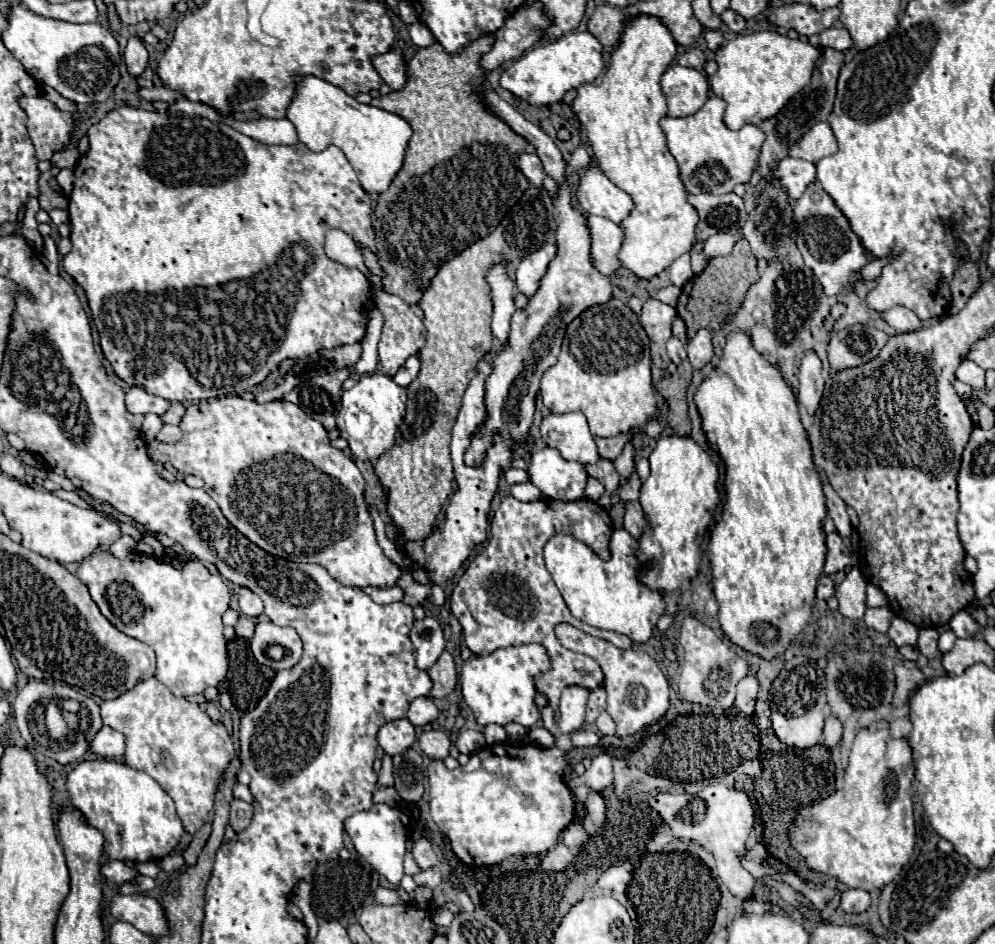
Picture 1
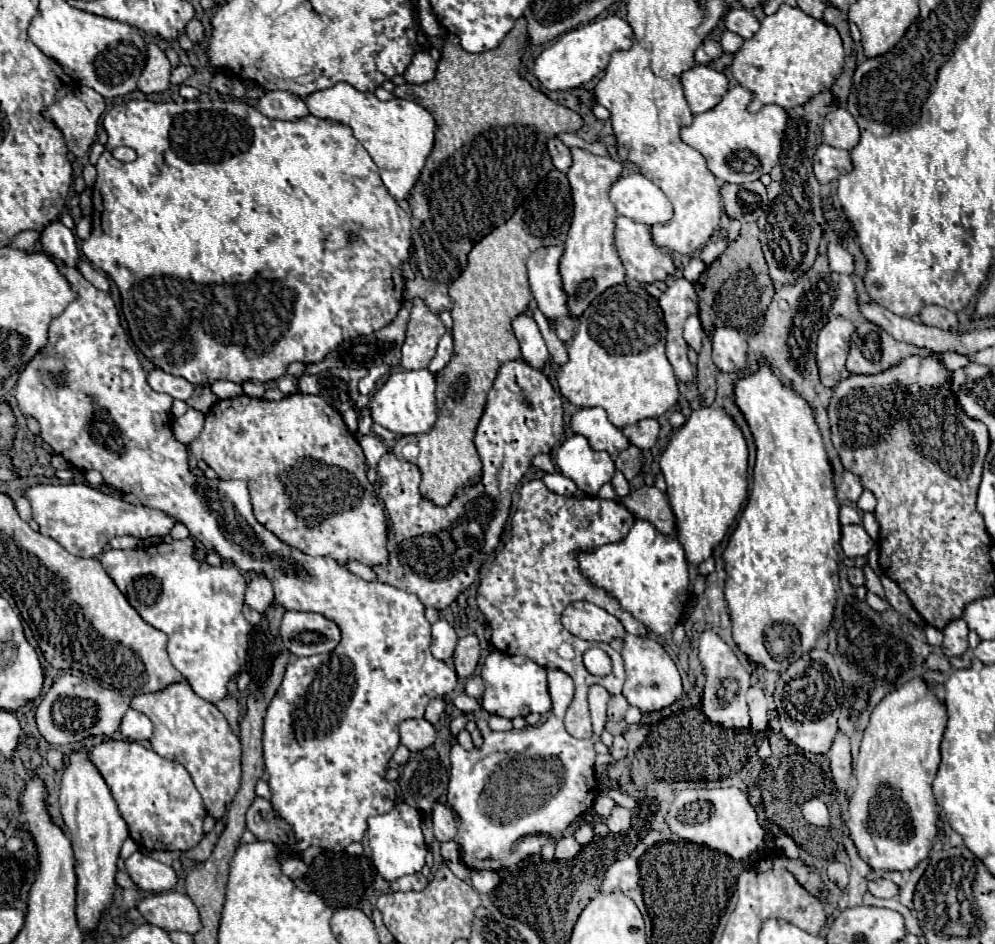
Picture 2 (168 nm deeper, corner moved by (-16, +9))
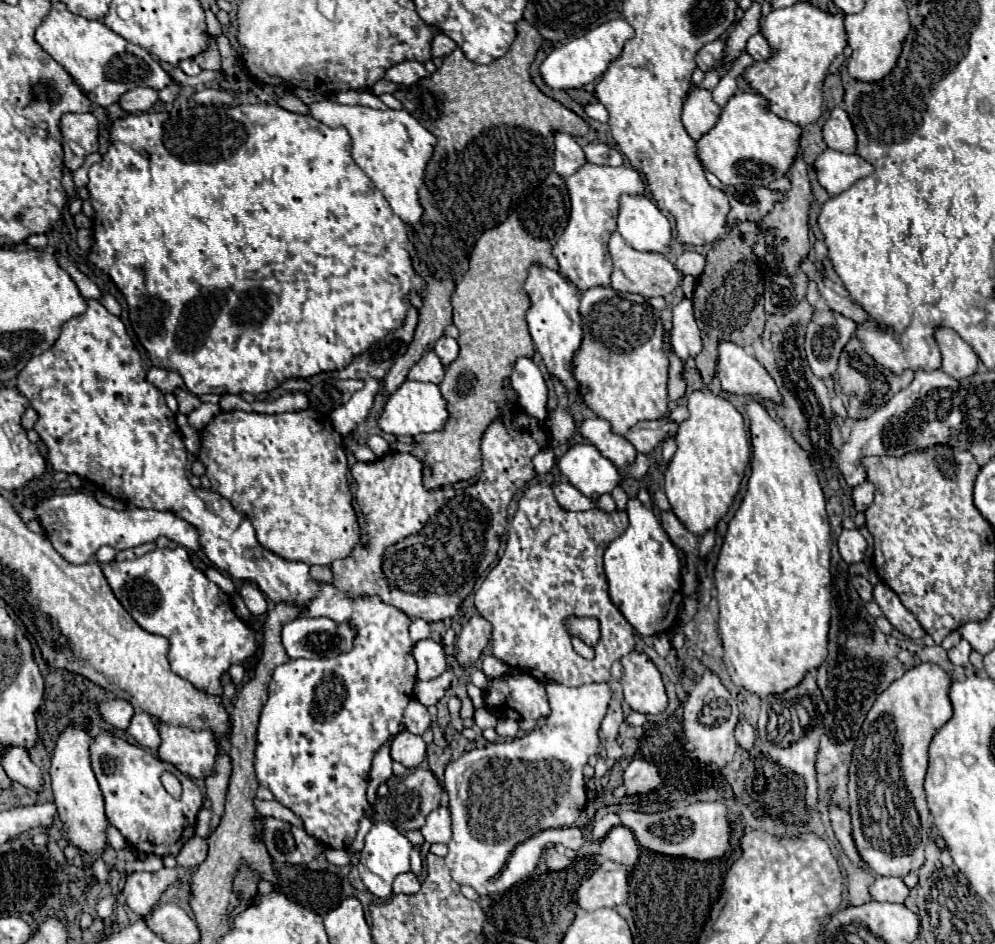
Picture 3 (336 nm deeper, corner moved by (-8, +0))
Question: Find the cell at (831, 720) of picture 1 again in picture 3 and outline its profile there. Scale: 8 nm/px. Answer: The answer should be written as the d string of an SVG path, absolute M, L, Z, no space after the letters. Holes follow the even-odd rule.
M830 804L830 820L832 820L832 828L834 828L834 834L836 838L840 840L844 852L848 854L848 858L856 864L856 866L864 866L864 862L860 860L858 852L856 852L856 846L852 842L852 824L850 824L850 814L848 810L844 810L842 806L838 804Z

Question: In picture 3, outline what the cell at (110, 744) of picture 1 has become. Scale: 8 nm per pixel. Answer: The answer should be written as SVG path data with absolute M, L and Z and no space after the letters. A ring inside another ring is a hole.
M136 712L130 720L130 726L126 730L142 748L158 748L160 744L160 736L158 736L158 730L154 726L154 720L150 714L146 712Z

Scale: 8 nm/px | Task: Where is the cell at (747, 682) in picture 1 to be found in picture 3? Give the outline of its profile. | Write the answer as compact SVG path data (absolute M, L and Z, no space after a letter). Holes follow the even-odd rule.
M740 720L736 726L736 740L742 748L750 750L756 742L756 728L748 720Z

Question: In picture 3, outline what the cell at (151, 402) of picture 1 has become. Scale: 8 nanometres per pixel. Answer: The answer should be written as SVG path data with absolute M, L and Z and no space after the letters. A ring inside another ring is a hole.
M150 368L148 382L164 394L174 394L178 388L184 388L184 382L176 372L166 372L162 368Z

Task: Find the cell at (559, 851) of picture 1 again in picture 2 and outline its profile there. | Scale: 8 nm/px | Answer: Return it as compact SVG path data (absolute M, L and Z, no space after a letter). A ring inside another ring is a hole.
M562 837L556 843L556 859L572 859L580 851L580 845L574 837Z

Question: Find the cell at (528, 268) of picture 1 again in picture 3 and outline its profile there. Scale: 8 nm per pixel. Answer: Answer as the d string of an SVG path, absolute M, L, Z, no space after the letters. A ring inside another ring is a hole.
M534 264L528 270L524 292L530 298L530 308L526 314L530 336L534 340L534 346L538 348L548 372L558 376L566 384L566 388L578 390L576 380L572 378L572 372L570 372L572 354L578 350L578 346L582 342L582 328L580 328L580 314L578 314L580 298L576 294L576 288L564 276L560 276L556 270L550 270L542 264Z

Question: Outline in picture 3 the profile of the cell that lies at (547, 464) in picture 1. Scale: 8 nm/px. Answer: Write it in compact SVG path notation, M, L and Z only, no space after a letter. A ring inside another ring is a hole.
M574 444L568 448L568 452L558 460L558 468L574 488L592 500L612 492L620 482L616 466L600 456L592 444Z

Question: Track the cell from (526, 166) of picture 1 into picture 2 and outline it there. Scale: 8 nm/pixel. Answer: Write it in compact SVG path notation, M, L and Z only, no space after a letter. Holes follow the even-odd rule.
M550 137L548 141L548 151L552 155L552 161L554 161L554 167L562 173L568 171L568 167L572 165L572 153L570 153L570 147L566 147L558 137Z

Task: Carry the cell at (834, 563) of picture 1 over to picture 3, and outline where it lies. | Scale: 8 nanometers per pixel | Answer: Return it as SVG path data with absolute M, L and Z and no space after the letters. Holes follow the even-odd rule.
M842 530L842 534L838 536L838 550L844 562L852 564L852 562L862 562L864 560L864 552L866 552L866 540L860 534L860 530Z

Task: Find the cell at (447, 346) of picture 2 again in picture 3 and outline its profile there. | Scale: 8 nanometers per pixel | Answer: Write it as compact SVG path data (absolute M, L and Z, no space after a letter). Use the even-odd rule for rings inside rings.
M442 336L442 338L434 344L434 352L438 354L442 366L448 366L448 364L454 362L456 356L458 356L458 342L456 342L454 338Z

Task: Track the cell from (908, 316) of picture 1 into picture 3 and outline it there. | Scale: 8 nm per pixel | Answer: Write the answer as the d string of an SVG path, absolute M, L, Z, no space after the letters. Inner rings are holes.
M936 328L934 338L942 352L942 370L952 378L966 378L978 370L978 356L974 350L950 328Z

